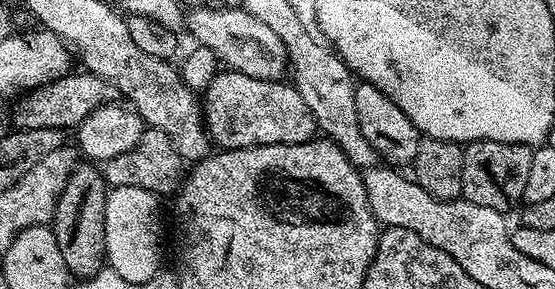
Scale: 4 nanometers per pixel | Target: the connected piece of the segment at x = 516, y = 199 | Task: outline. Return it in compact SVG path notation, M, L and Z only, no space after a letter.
M473 140L463 148L463 165L461 182L463 183L462 199L477 206L489 206L504 214L522 201L525 182L529 175L529 162L532 149L525 144L510 144L496 140Z

